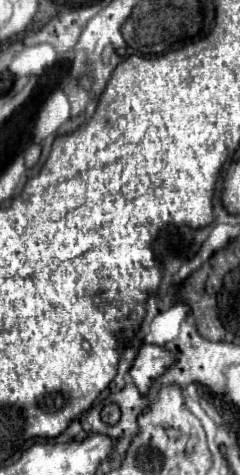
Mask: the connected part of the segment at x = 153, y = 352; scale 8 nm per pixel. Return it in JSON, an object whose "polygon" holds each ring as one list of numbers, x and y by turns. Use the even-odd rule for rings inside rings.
{"polygon":[[144,344,130,368,130,376,138,392,146,396,148,388,156,382,156,378,174,366,174,360,176,356,172,350,154,344]]}

